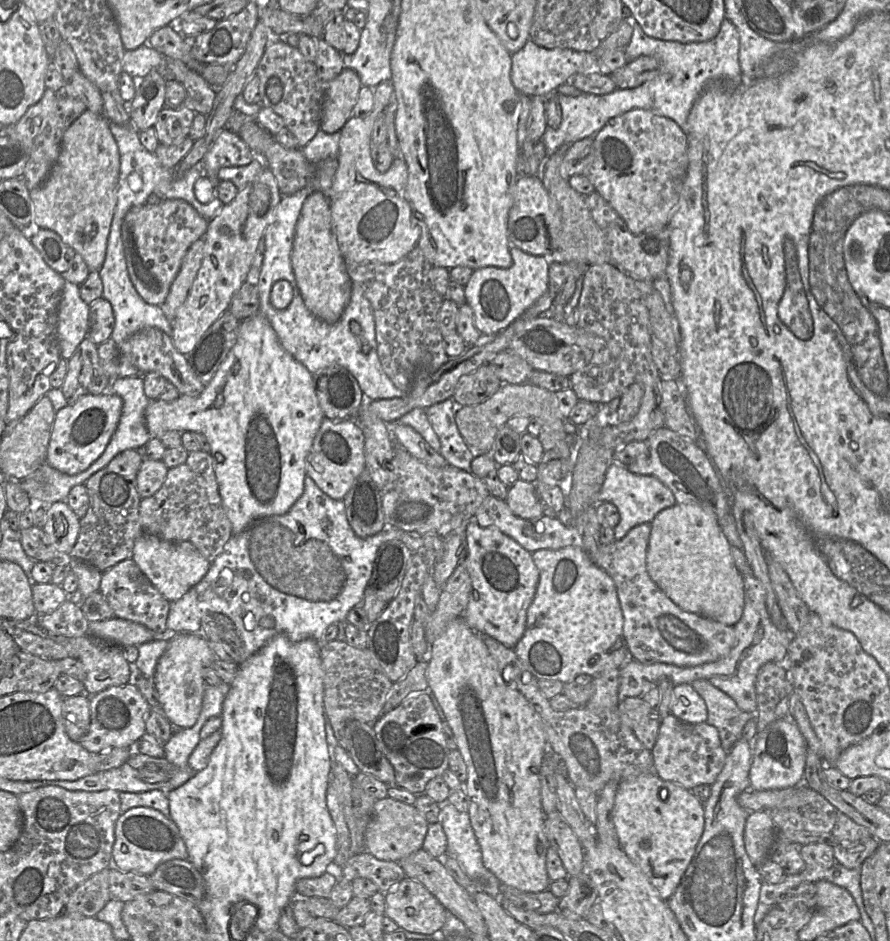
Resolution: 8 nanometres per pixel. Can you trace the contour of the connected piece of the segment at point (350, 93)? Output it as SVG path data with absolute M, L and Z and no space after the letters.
M344 68L335 79L325 85L321 130L326 133L341 131L353 116L361 87L359 75L348 68Z

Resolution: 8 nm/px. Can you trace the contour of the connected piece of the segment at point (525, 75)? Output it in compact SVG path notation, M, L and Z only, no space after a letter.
M529 39L524 47L512 54L511 81L514 87L529 97L552 95L557 88L570 81L584 62L584 54L569 48L545 48Z

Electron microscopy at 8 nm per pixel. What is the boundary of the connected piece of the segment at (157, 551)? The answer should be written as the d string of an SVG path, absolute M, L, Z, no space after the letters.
M146 533L135 541L131 559L169 602L181 599L197 585L211 565L190 542L169 542Z

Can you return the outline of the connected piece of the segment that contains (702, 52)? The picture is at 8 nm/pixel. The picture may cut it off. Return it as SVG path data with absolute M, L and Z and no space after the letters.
M725 18L721 24L720 31L711 40L703 42L681 43L678 41L666 41L650 37L644 33L638 22L633 24L633 33L629 44L624 52L628 61L633 61L639 56L653 56L659 60L658 73L651 79L634 88L617 88L609 94L597 95L581 93L578 96L558 95L558 101L562 110L562 121L558 128L547 126L541 142L545 146L546 157L550 157L561 146L570 146L583 138L594 137L611 119L620 116L633 109L645 109L660 116L675 121L687 135L688 115L704 88L712 81L722 79L734 86L739 86L747 81L741 71L739 60L740 37L737 28Z

